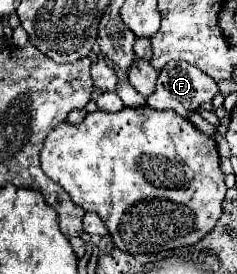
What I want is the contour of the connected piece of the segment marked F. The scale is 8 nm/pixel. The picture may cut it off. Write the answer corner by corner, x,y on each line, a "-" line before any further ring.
169,62
157,78
155,92
147,98
147,106
155,110
175,110
189,118
205,102
219,94
219,86
199,68
187,62

